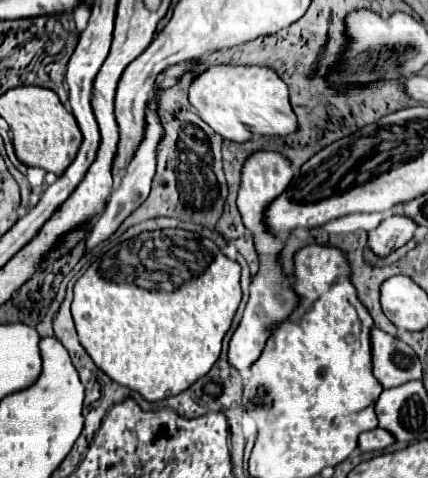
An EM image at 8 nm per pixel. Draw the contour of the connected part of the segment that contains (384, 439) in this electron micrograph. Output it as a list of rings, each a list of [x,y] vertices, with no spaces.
[[[381,427],[359,435],[359,449],[363,449],[363,451],[381,451],[391,443],[395,443],[395,437]]]

